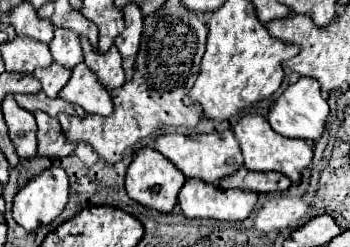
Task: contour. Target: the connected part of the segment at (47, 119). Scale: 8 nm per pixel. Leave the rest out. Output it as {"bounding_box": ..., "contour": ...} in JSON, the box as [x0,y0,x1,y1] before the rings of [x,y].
{"bounding_box":[35,112,77,158],"contour":[[[37,112],[35,118],[37,118],[37,126],[39,126],[39,132],[37,132],[39,154],[53,156],[53,158],[65,158],[75,150],[77,142],[69,142],[63,136],[63,130],[61,130],[61,124],[57,118],[53,118],[45,112]]]}

